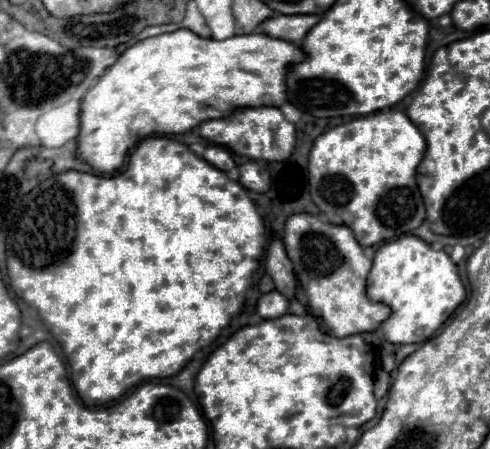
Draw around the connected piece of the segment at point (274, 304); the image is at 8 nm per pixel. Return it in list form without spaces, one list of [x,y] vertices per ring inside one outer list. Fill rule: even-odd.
[[[274,290],[274,292],[270,292],[270,294],[264,294],[264,296],[258,300],[256,312],[258,312],[258,316],[262,316],[262,318],[266,318],[266,320],[268,320],[268,318],[280,318],[280,316],[284,316],[284,314],[288,312],[288,300]]]

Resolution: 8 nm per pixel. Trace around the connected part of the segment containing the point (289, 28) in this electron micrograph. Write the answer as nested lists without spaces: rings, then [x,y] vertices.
[[[280,14],[280,16],[266,20],[262,24],[262,28],[268,36],[300,44],[306,38],[306,32],[310,32],[310,28],[314,28],[314,24],[318,24],[318,20],[320,20],[320,16],[300,16],[300,14],[284,16],[284,14]]]

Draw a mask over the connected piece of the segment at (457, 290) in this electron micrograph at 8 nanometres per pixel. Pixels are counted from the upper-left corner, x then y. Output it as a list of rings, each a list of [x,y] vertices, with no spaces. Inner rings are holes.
[[[406,234],[382,244],[376,250],[374,264],[368,274],[368,296],[392,308],[392,316],[382,324],[388,342],[410,344],[426,342],[466,300],[464,284],[456,264],[444,250],[434,250],[418,236]]]

